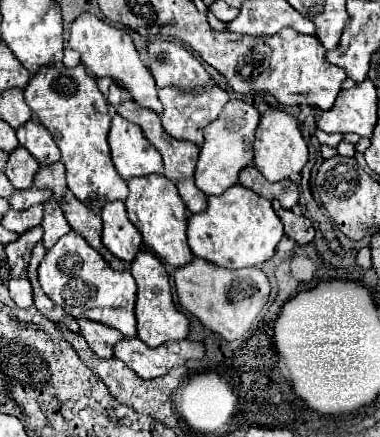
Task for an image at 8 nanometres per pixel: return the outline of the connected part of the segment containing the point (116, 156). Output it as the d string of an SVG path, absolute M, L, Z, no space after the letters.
M117 114L111 120L109 146L113 164L123 180L145 174L163 174L159 152L151 148L151 142L143 136L141 128Z

